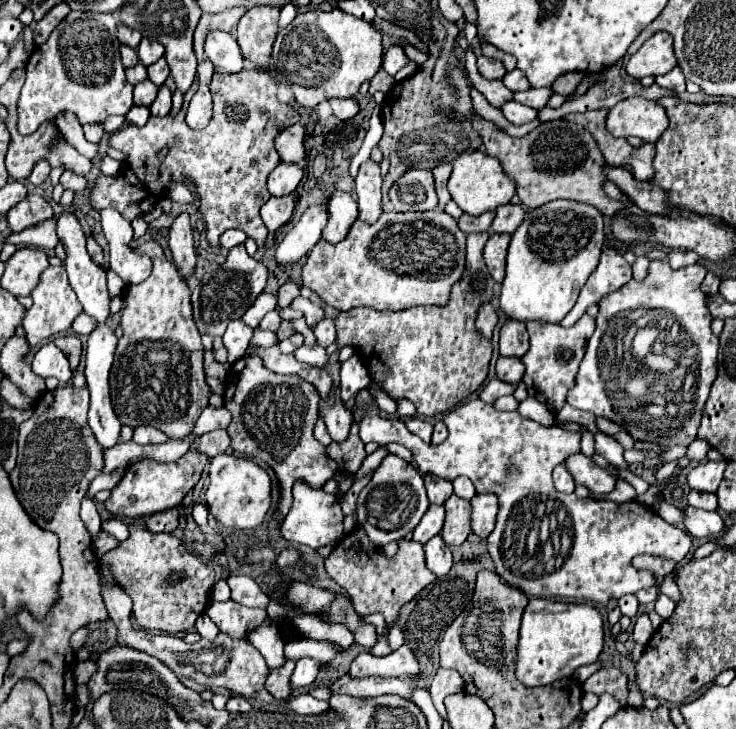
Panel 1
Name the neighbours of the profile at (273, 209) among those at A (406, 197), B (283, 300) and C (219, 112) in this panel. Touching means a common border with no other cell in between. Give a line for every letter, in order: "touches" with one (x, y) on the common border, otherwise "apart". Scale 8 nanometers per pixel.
A: apart
B: apart
C: touches (260, 214)

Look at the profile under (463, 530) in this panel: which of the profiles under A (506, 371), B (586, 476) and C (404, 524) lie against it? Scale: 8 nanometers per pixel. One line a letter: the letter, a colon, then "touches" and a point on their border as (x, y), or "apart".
A: apart
B: apart
C: apart

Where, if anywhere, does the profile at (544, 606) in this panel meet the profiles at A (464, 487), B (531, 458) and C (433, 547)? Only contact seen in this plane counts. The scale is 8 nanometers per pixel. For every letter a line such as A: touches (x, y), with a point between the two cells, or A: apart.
A: apart
B: touches (564, 599)
C: apart

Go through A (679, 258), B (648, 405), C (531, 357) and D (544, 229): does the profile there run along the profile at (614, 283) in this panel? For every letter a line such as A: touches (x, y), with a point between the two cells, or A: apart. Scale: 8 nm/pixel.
A: apart
B: touches (614, 291)
C: touches (573, 323)
D: touches (583, 285)

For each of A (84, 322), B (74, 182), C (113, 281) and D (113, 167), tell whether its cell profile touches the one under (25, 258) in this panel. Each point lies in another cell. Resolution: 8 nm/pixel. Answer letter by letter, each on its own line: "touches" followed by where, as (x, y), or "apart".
A: apart
B: apart
C: apart
D: apart

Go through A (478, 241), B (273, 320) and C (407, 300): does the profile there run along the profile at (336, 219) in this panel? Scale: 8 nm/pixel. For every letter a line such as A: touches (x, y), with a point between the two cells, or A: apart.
A: apart
B: apart
C: touches (343, 239)

